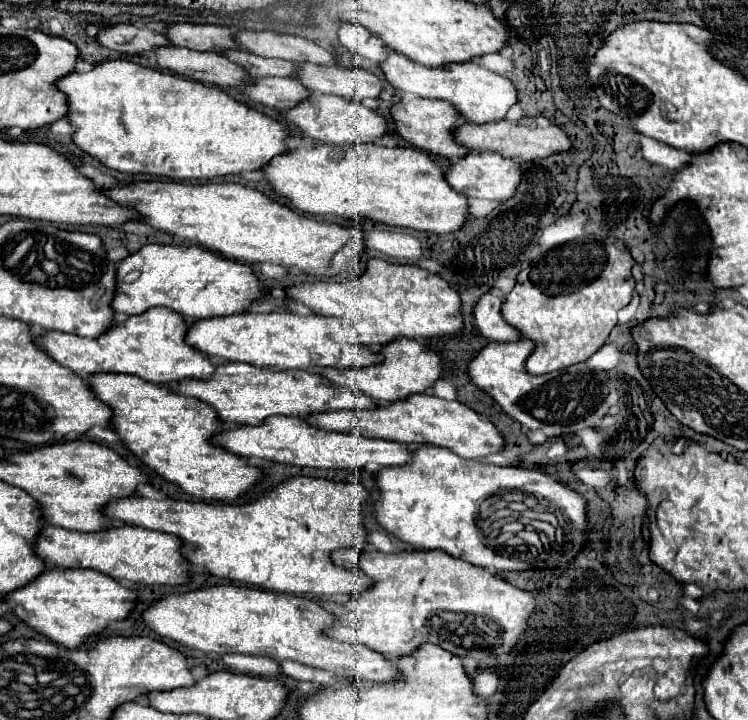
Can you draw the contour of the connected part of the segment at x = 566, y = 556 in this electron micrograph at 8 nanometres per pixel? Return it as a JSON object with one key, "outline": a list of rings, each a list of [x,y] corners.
{"outline":[[[417,445],[417,449],[411,451],[411,463],[407,463],[403,467],[387,467],[387,469],[377,471],[375,473],[375,485],[379,489],[379,497],[373,503],[373,511],[375,511],[377,523],[383,529],[387,529],[389,533],[397,535],[401,541],[405,541],[417,549],[441,549],[445,553],[451,553],[453,557],[459,557],[459,559],[469,561],[469,563],[479,565],[479,567],[493,567],[495,571],[523,571],[523,569],[539,567],[539,561],[543,567],[565,567],[579,553],[579,549],[587,543],[587,537],[585,537],[585,527],[587,527],[585,499],[579,493],[575,493],[573,489],[561,485],[553,477],[549,477],[541,471],[535,471],[535,469],[489,465],[489,463],[481,463],[481,461],[473,461],[473,459],[461,459],[455,453],[451,453],[449,449],[441,449],[441,447],[433,447],[433,445]]]}

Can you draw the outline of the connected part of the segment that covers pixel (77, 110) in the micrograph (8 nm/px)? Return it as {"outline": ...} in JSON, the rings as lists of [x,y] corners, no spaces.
{"outline":[[[125,59],[101,61],[87,73],[67,73],[57,83],[57,89],[61,89],[69,101],[67,119],[75,127],[75,133],[71,133],[73,143],[99,159],[105,167],[121,173],[145,173],[179,181],[213,179],[239,171],[257,171],[267,165],[271,157],[287,151],[283,143],[287,129],[281,123],[235,101],[219,87],[207,87]]]}

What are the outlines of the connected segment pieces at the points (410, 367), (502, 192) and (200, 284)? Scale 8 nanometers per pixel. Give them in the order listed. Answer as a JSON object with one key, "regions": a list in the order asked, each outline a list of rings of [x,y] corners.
{"regions":[[[[401,337],[401,341],[391,341],[389,345],[381,345],[379,355],[383,357],[383,361],[375,363],[371,367],[323,369],[321,373],[327,379],[333,379],[335,385],[345,385],[349,389],[363,391],[367,397],[373,397],[373,401],[377,401],[377,405],[387,405],[397,399],[405,399],[411,393],[423,393],[427,387],[431,387],[441,377],[439,355],[415,339]]],[[[471,151],[463,159],[451,163],[451,169],[445,173],[447,183],[461,195],[471,195],[479,199],[493,199],[493,201],[505,201],[511,197],[521,181],[521,167],[513,159],[505,159],[499,153],[489,151]]],[[[145,245],[139,251],[125,257],[117,267],[117,287],[113,293],[111,307],[121,315],[135,315],[143,313],[149,307],[167,307],[175,313],[183,315],[185,319],[207,319],[207,317],[221,317],[245,311],[251,301],[261,297],[261,285],[253,275],[251,267],[225,259],[209,249],[197,245]]]]}

